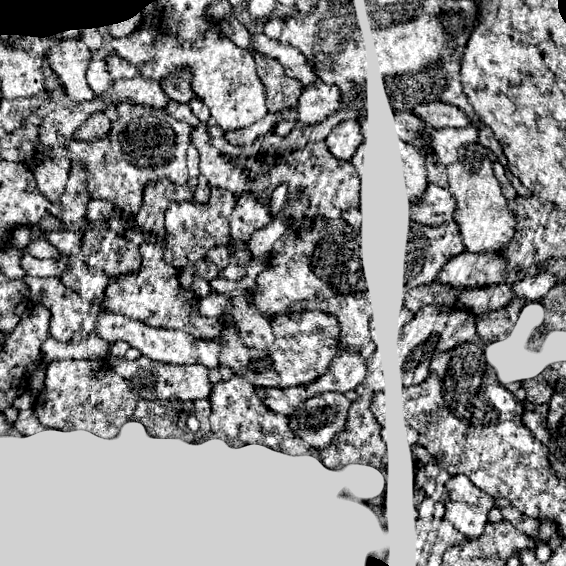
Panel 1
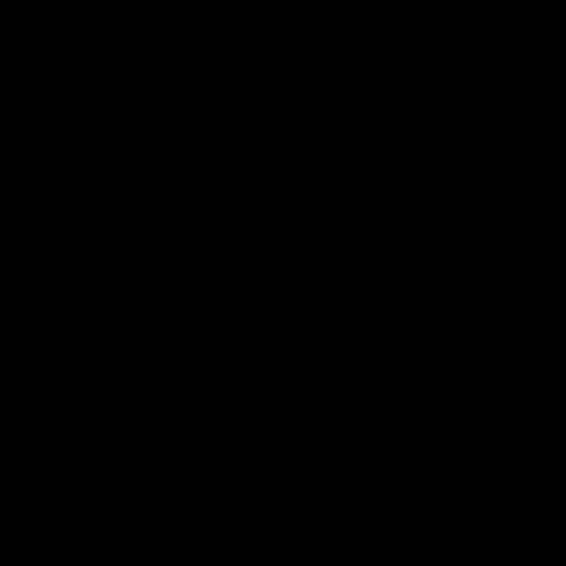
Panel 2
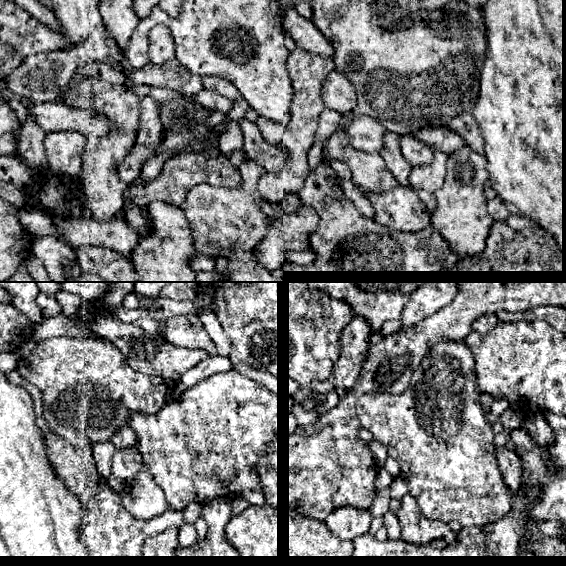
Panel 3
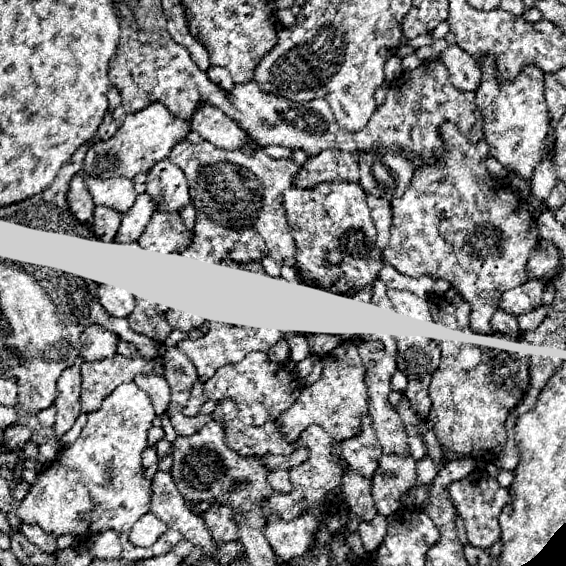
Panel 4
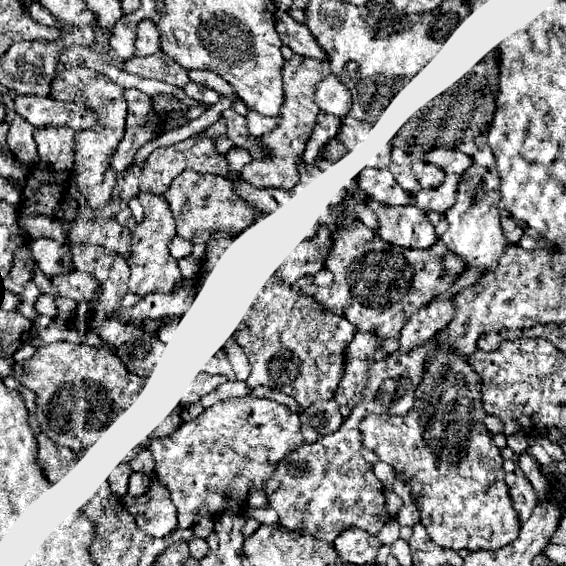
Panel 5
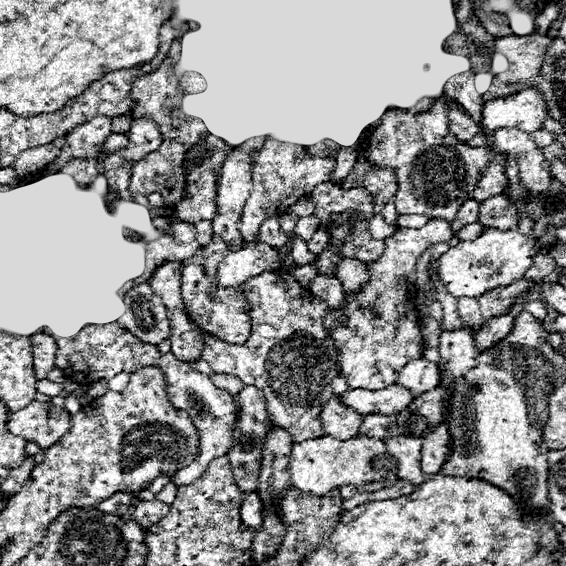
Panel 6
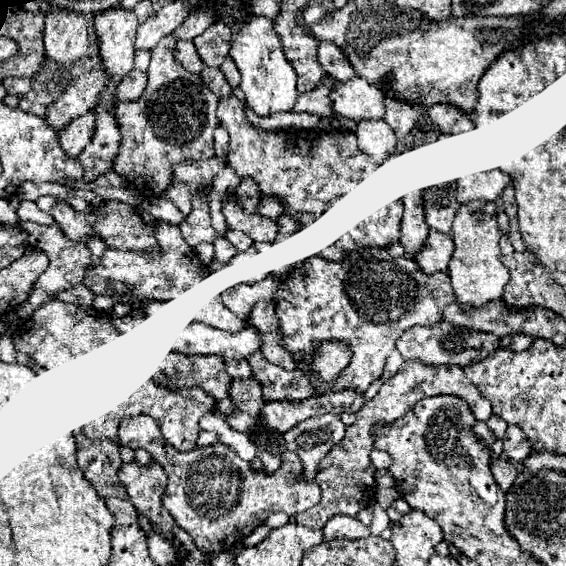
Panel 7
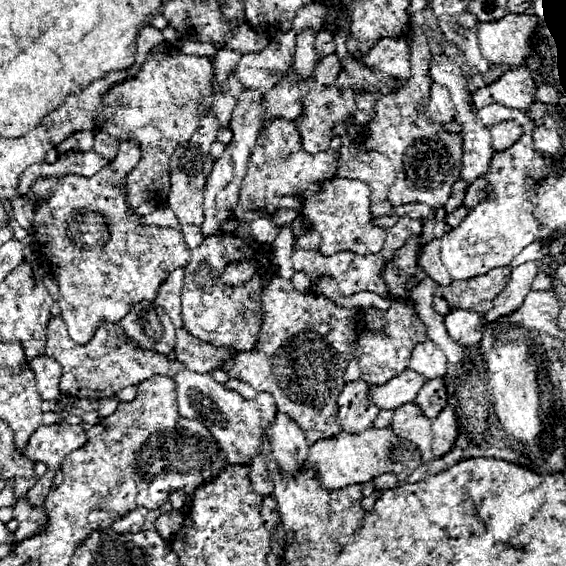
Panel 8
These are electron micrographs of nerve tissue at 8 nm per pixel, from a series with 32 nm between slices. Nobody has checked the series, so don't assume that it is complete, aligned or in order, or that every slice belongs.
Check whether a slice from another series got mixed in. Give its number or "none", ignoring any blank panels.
none

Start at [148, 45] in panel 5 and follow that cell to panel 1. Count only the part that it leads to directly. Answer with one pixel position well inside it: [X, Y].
[120, 70]

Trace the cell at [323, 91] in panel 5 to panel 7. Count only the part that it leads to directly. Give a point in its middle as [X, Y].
[359, 100]

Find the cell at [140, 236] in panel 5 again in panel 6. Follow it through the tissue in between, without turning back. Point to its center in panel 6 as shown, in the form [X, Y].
[281, 174]

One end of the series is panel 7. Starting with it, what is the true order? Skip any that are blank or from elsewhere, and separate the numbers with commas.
7, 6, 1, 8, 4, 3, 5

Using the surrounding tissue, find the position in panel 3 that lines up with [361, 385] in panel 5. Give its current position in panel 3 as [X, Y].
[357, 366]

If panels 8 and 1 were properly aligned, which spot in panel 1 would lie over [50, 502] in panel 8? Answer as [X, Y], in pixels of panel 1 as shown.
[528, 508]

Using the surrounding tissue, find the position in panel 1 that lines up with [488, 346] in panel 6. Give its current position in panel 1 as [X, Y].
[317, 73]

